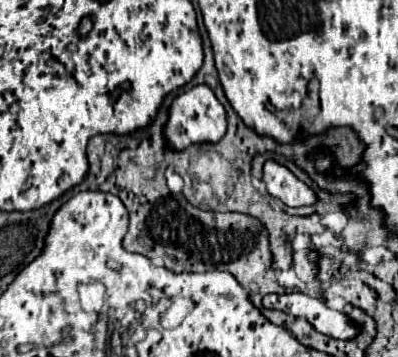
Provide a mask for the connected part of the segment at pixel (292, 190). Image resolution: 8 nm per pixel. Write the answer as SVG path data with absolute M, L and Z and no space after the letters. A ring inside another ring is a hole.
M269 160L263 166L263 182L269 196L279 198L287 206L307 206L315 202L315 192L297 180L285 166Z

